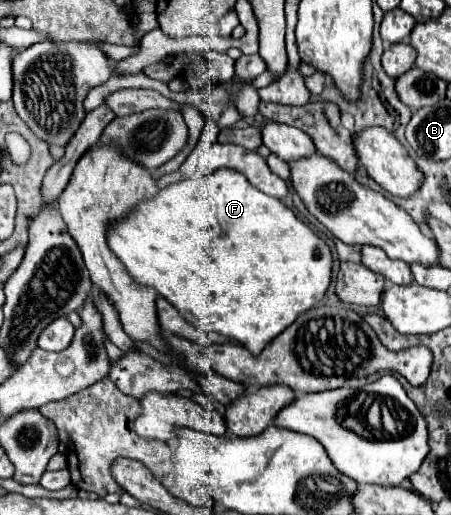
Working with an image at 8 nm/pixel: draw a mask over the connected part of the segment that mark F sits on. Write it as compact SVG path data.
M217 170L217 174L209 174L209 176L201 176L201 178L187 178L187 180L179 180L175 184L165 186L157 196L141 202L141 206L137 206L125 218L119 218L115 224L109 224L109 246L117 254L117 258L125 264L127 272L133 276L133 280L137 284L155 288L160 296L167 298L181 312L181 316L189 324L193 324L195 328L199 328L203 332L217 332L217 334L229 336L233 340L241 342L243 346L249 346L249 350L253 354L259 354L301 312L313 308L323 298L323 294L327 292L329 282L331 282L333 258L331 258L327 244L321 238L317 238L311 232L311 228L307 228L281 200L267 196L261 190L257 190L255 186L251 186L243 178L243 174L237 174L237 170Z

